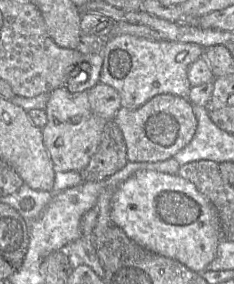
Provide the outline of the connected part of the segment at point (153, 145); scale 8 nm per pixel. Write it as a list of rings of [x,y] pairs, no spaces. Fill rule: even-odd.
[[[171,94],[156,95],[137,109],[121,107],[113,121],[123,133],[129,162],[159,162],[174,157],[190,143],[198,124],[193,104]]]

